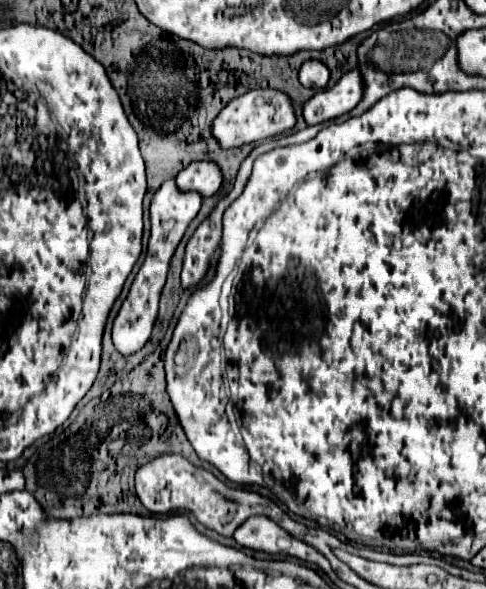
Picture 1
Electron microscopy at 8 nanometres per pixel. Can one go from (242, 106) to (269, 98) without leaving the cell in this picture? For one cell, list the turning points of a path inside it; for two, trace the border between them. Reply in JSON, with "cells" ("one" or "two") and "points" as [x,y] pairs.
{"cells":"one","points":[[250,97]]}

